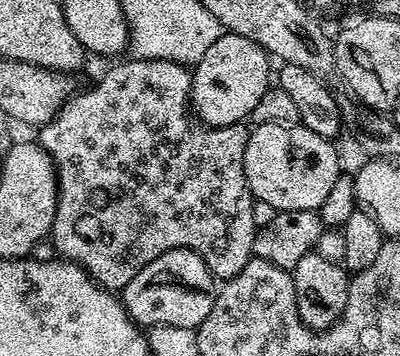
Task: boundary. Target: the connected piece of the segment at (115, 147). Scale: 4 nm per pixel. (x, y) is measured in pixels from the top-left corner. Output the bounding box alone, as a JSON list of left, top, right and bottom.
[38,59,325,291]

